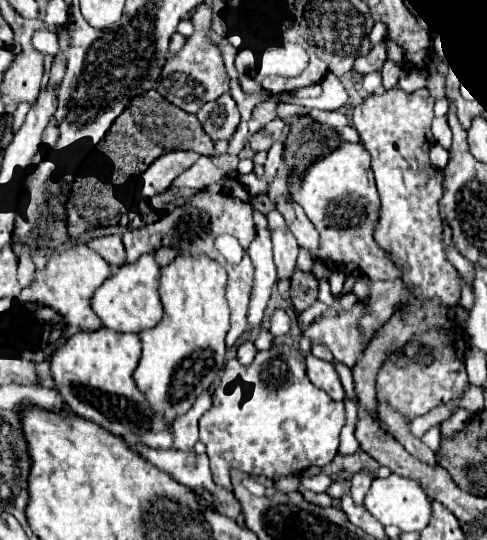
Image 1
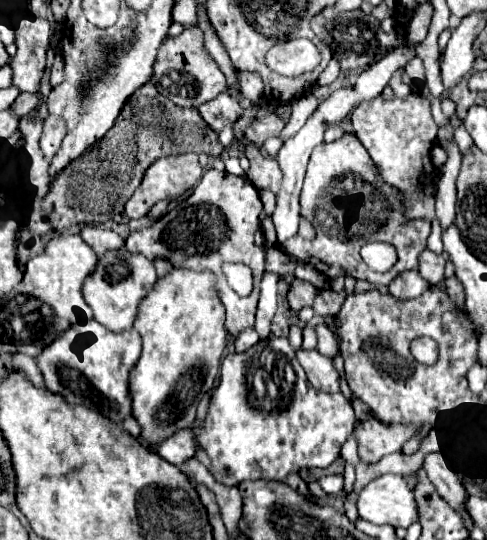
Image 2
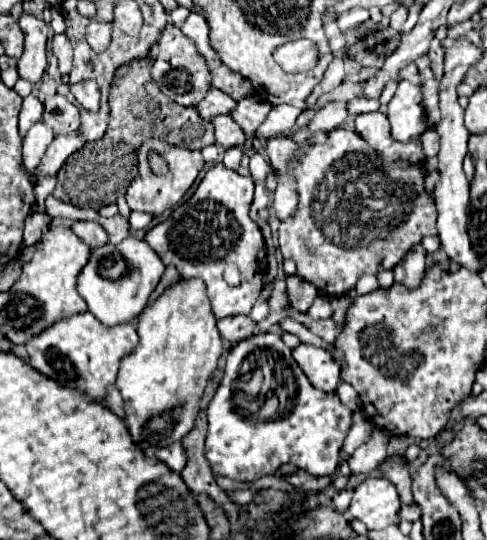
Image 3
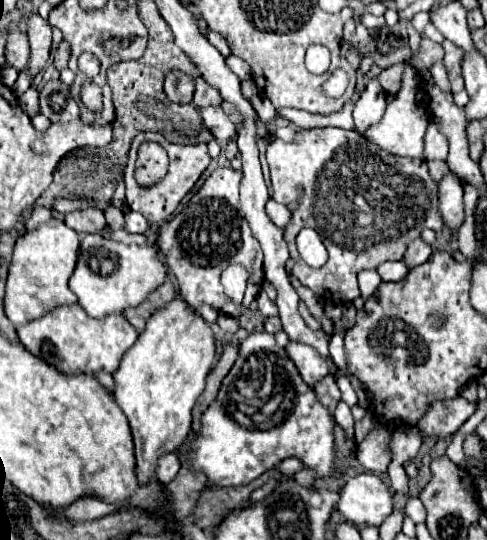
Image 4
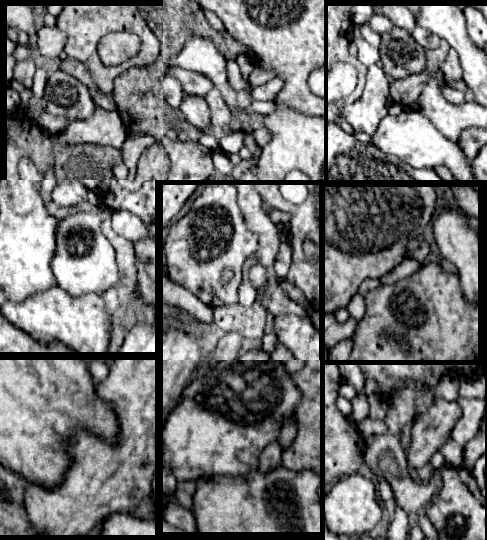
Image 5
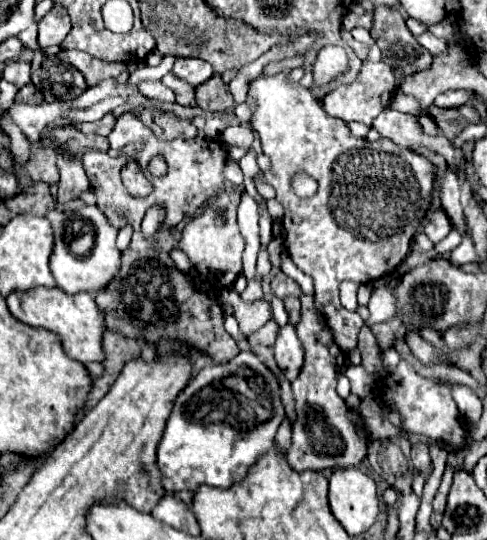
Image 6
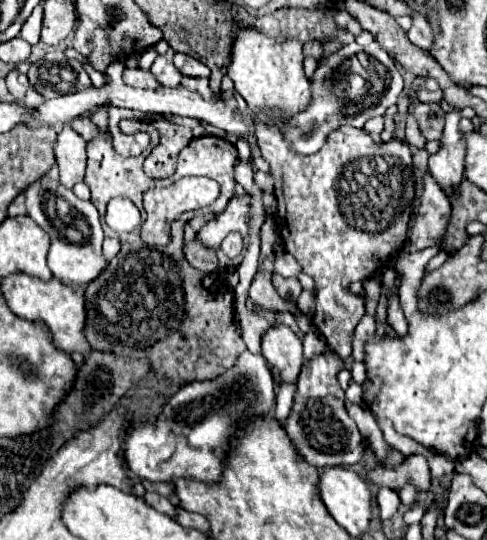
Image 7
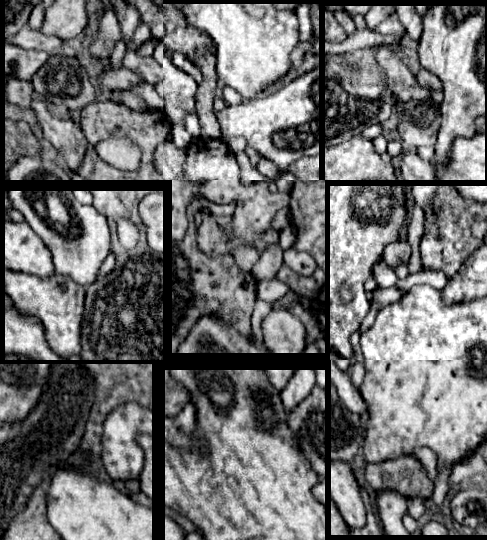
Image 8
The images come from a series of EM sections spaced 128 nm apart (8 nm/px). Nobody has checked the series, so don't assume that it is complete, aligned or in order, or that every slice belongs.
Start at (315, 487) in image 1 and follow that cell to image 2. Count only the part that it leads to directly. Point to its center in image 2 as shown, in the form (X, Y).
(332, 485)

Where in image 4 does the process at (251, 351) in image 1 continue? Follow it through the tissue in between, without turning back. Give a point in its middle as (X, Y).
(229, 324)

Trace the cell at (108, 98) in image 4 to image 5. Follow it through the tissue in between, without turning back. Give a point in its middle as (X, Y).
(87, 19)

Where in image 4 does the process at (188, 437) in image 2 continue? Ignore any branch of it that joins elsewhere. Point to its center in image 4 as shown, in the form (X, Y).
(168, 467)

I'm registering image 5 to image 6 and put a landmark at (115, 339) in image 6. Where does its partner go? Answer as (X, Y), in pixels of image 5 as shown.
(107, 330)

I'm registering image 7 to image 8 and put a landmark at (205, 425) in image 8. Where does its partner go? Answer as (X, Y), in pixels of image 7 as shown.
(203, 415)

